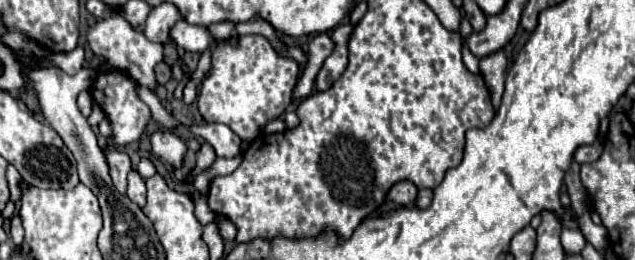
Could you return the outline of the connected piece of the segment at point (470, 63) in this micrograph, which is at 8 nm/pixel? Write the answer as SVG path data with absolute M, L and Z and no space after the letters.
M466 40L462 42L462 56L464 56L464 64L466 64L466 68L472 72L472 74L478 74L480 70L478 70L478 58L466 48Z

